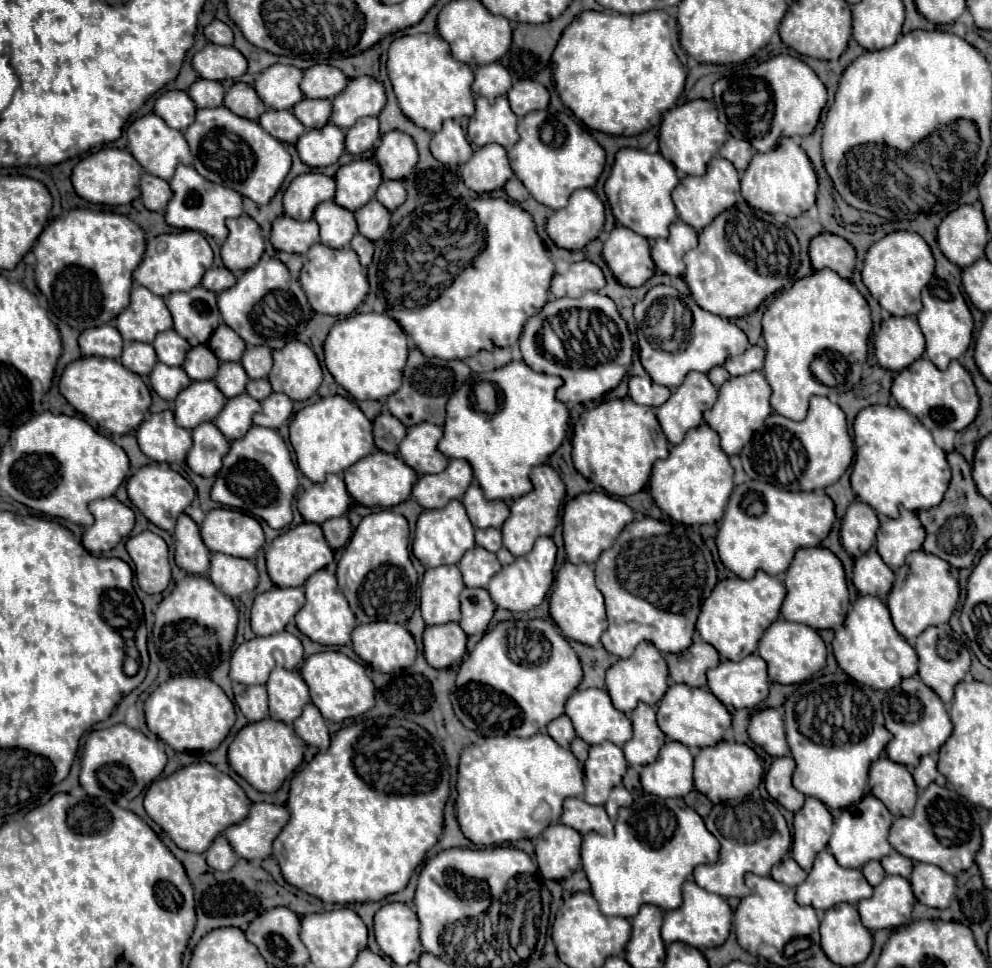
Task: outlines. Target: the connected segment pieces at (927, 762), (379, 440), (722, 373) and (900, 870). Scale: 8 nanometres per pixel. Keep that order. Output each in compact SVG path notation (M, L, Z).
M922 756L920 764L918 764L916 768L912 768L912 776L914 776L916 786L918 786L920 790L924 790L930 782L936 782L936 784L940 784L940 786L946 784L944 776L942 776L942 774L938 772L938 768L936 768L936 758L934 758L934 756Z
M384 412L384 414L378 414L374 418L372 434L374 434L376 448L380 448L382 452L388 452L388 454L394 454L398 444L406 436L406 428L390 412Z
M716 366L716 368L712 368L712 370L708 372L708 378L712 380L712 384L714 384L716 388L720 388L730 376L728 376L728 372L726 372L722 366Z
M898 852L884 856L880 860L880 864L886 870L886 874L898 874L898 876L904 876L904 878L908 878L912 874L912 868L914 868L914 862L908 860L906 856L900 856Z

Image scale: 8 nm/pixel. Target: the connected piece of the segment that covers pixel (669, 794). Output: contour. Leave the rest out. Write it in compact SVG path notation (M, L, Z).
M668 740L660 748L660 760L648 764L640 772L642 790L660 798L684 798L692 788L692 754L684 744Z

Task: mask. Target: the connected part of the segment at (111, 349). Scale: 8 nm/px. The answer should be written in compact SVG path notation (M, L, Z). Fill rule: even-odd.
M104 324L98 328L84 330L78 338L78 344L84 356L102 356L102 358L118 360L124 340L114 326Z

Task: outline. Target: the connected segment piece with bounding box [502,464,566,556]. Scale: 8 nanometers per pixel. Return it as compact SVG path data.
M542 464L540 468L532 468L530 482L532 482L532 492L522 496L522 498L516 498L510 504L510 516L502 526L502 540L504 540L504 546L510 550L512 556L528 554L538 536L552 536L552 532L558 524L560 506L562 506L564 494L566 494L562 478L548 464Z

